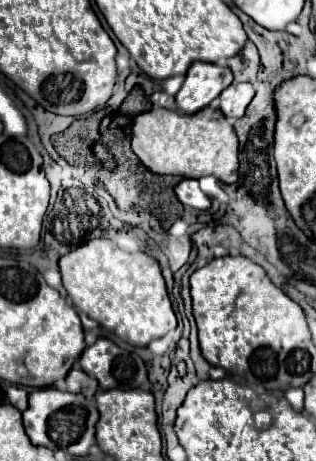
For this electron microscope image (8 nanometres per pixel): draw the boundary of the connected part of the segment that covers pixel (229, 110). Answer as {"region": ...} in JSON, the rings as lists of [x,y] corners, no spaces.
{"region":[[[233,82],[227,90],[223,90],[221,98],[221,112],[227,118],[241,118],[255,96],[255,88],[251,84]]]}

